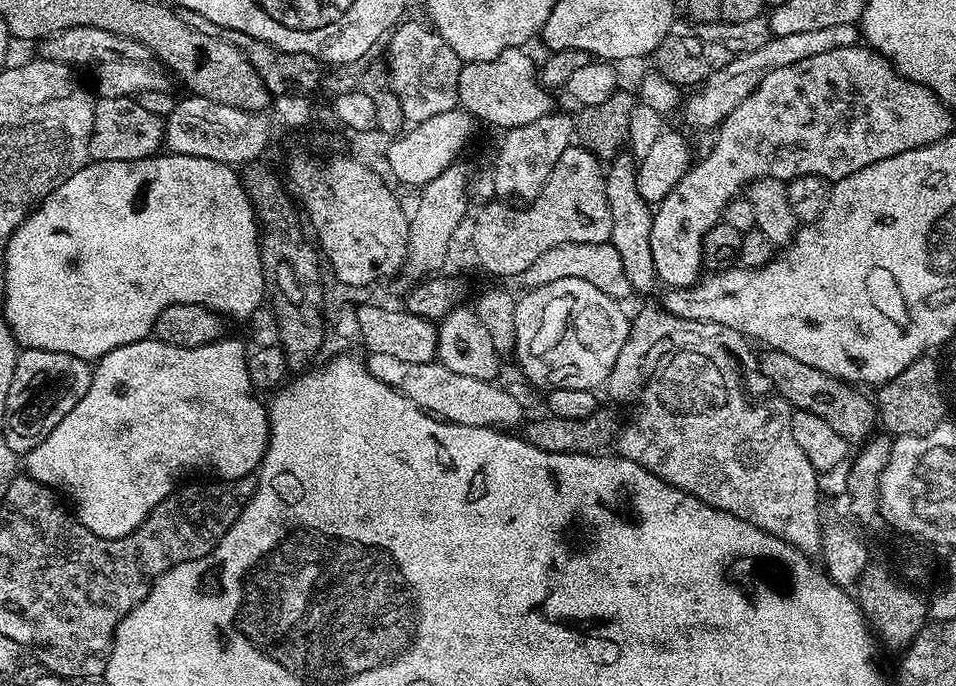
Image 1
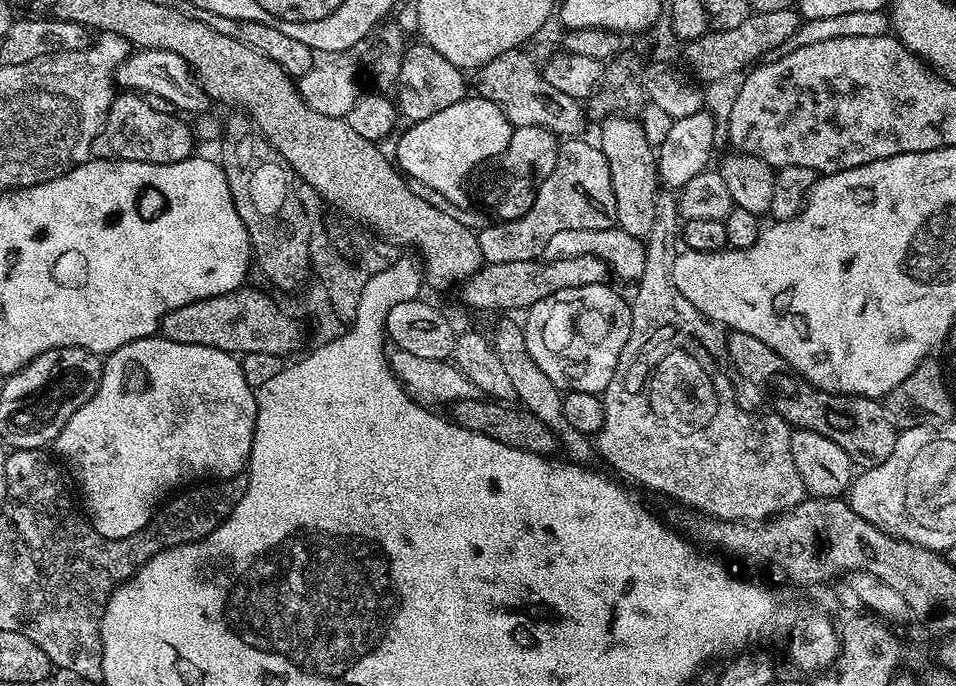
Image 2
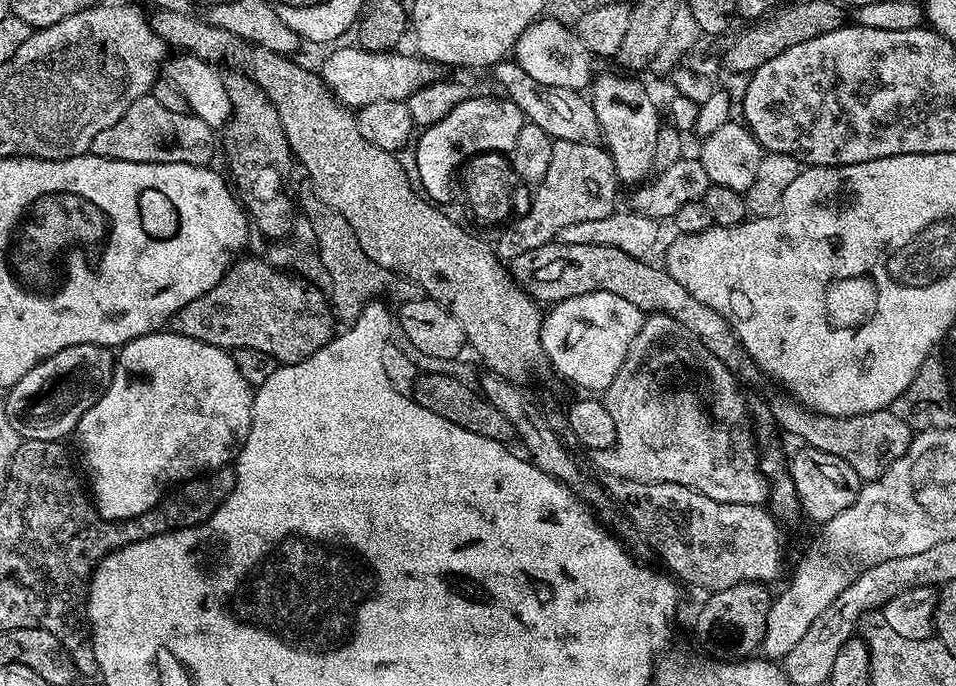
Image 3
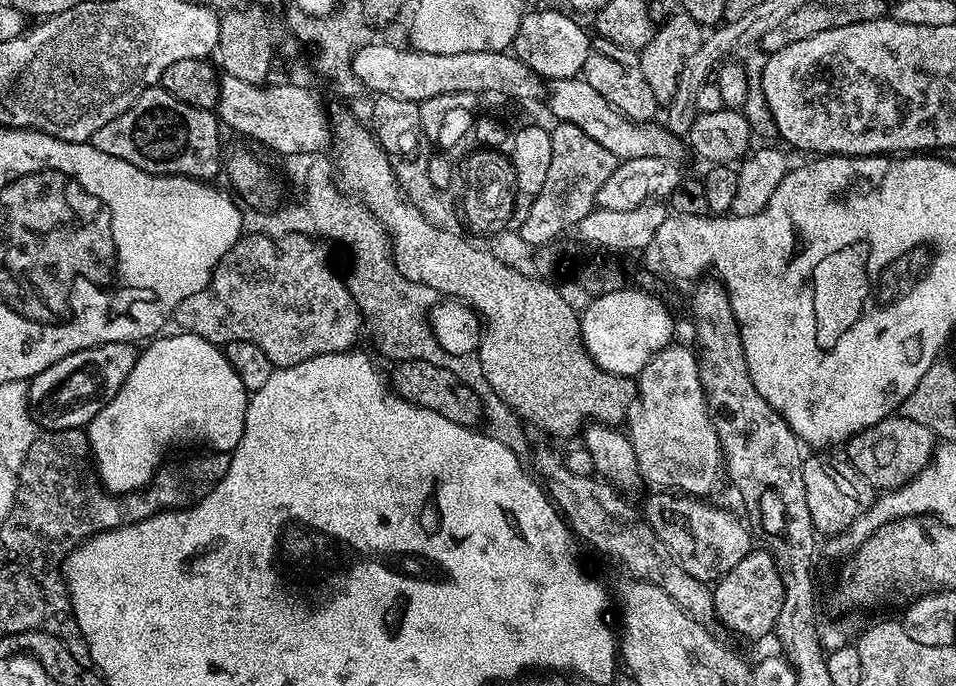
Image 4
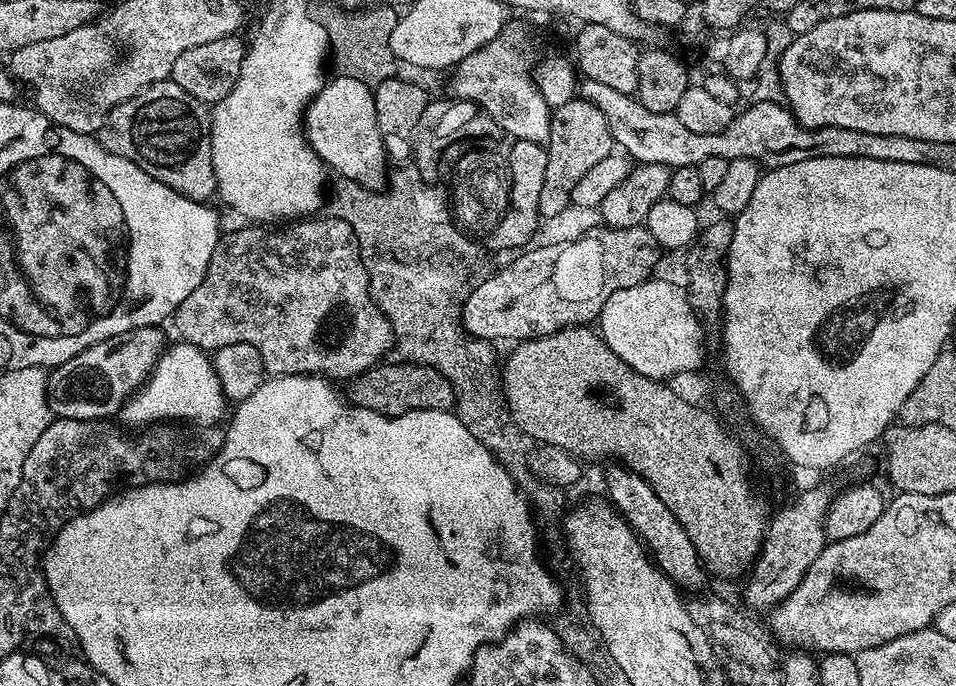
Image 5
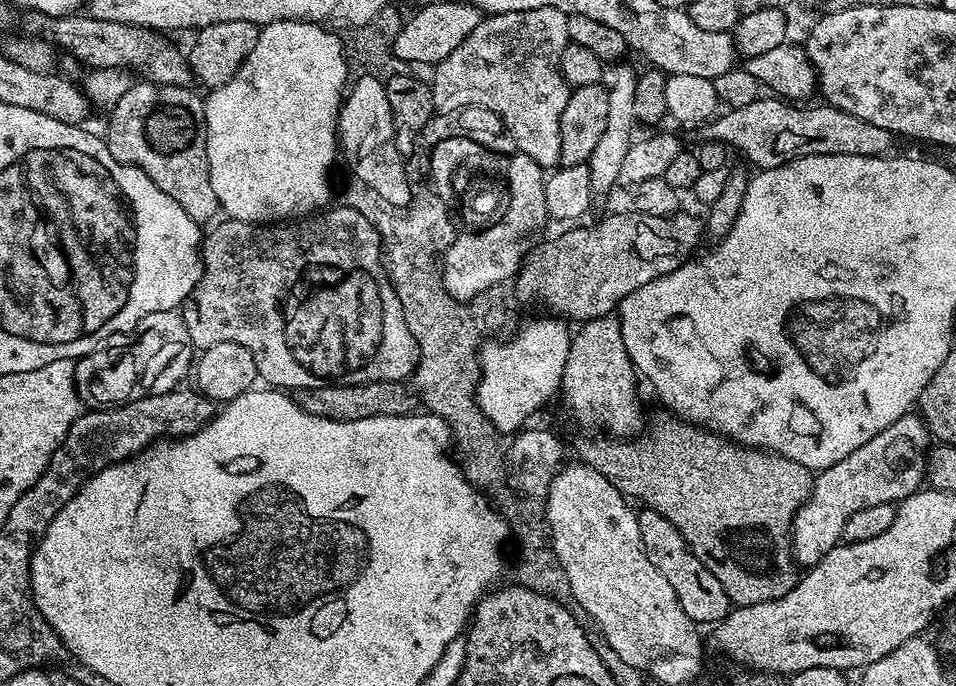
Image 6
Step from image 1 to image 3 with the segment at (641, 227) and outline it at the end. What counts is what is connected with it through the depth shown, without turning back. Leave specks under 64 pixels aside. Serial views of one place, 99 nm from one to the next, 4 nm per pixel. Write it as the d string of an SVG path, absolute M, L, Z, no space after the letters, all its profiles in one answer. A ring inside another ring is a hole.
M612 72L605 76L597 75L590 85L590 99L594 114L598 118L603 147L612 155L617 181L621 185L636 186L649 179L653 171L652 163L662 120L651 94L636 78L628 74L620 75L624 76L615 76Z

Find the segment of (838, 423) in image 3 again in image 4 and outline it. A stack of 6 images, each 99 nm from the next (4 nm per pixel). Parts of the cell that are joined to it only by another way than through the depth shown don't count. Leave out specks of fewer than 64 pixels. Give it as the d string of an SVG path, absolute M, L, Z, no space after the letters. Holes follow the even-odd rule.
M893 414L874 422L866 430L850 437L846 442L846 459L848 463L872 483L876 490L895 490L909 484L932 460L934 437L926 426L910 422L910 418ZM933 443L933 444L932 444Z

